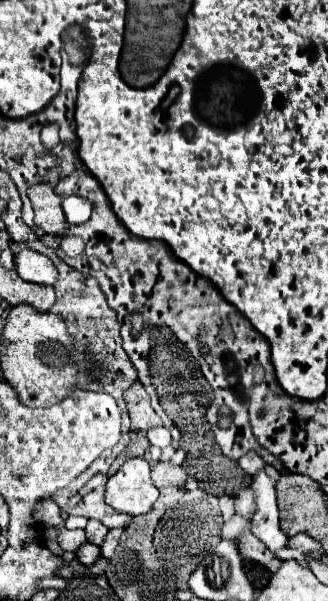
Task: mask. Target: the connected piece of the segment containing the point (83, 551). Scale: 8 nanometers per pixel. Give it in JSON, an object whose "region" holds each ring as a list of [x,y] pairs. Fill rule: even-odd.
{"region":[[[86,542],[86,544],[82,544],[74,554],[76,554],[76,558],[78,558],[84,566],[90,566],[90,564],[94,564],[96,558],[100,556],[100,548],[98,548],[96,544]]]}

